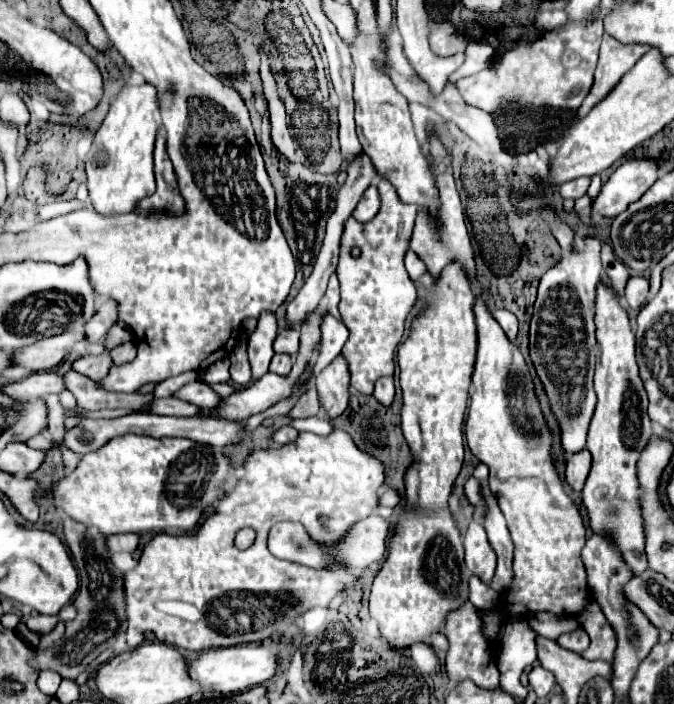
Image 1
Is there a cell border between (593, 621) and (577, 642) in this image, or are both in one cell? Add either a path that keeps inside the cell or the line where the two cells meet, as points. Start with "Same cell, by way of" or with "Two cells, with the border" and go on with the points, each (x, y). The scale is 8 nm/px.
Two cells, with the border (580, 655), (584, 650), (588, 649), (591, 642), (590, 637), (583, 629)

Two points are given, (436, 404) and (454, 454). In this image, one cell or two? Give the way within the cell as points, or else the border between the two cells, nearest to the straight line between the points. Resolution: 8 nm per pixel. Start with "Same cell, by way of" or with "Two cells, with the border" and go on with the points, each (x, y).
Same cell, by way of (454, 446)

